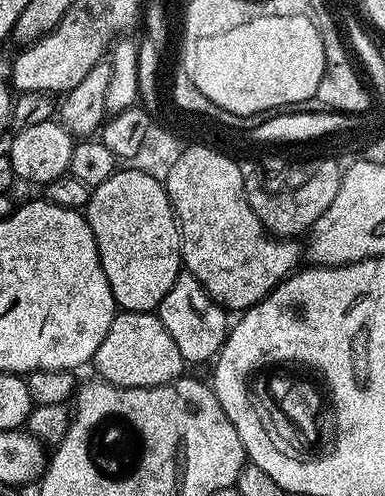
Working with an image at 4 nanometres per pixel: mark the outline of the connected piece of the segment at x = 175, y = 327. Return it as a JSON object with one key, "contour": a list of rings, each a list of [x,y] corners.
{"contour":[[[188,273],[178,275],[175,285],[167,289],[167,297],[163,297],[155,313],[163,321],[163,329],[171,333],[175,346],[179,349],[179,353],[183,353],[186,364],[189,365],[205,362],[208,364],[216,360],[231,326],[230,320],[225,320],[226,308],[213,300],[207,289],[199,285],[197,278]]]}

